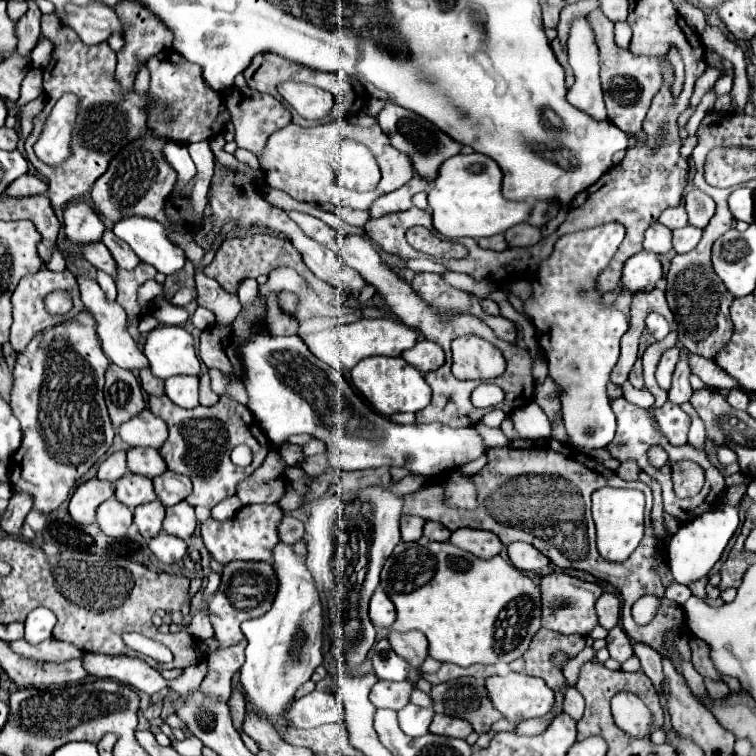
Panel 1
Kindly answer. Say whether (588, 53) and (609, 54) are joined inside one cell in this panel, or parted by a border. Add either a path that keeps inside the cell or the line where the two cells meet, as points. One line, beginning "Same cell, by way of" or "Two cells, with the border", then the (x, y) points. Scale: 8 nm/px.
Two cells, with the border (588, 14), (590, 24), (595, 32), (596, 42), (600, 49), (600, 78), (607, 119)

